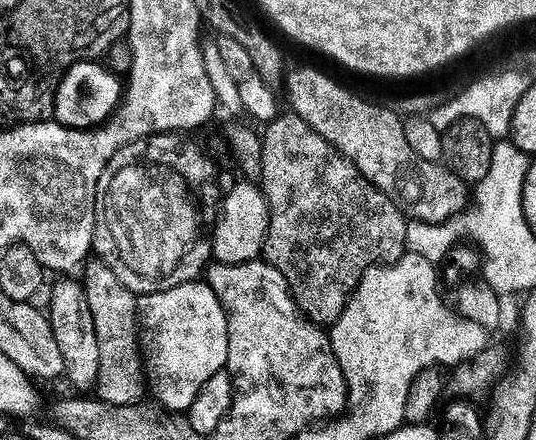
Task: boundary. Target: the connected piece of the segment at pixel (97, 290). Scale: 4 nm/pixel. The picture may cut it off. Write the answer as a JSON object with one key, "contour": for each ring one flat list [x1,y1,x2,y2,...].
{"contour":[[92,276,82,278,84,302,94,328,97,357,100,362,96,394,99,401,114,407,139,405,147,395,145,366,139,349,137,295,126,289,118,280,113,284,95,284]]}

